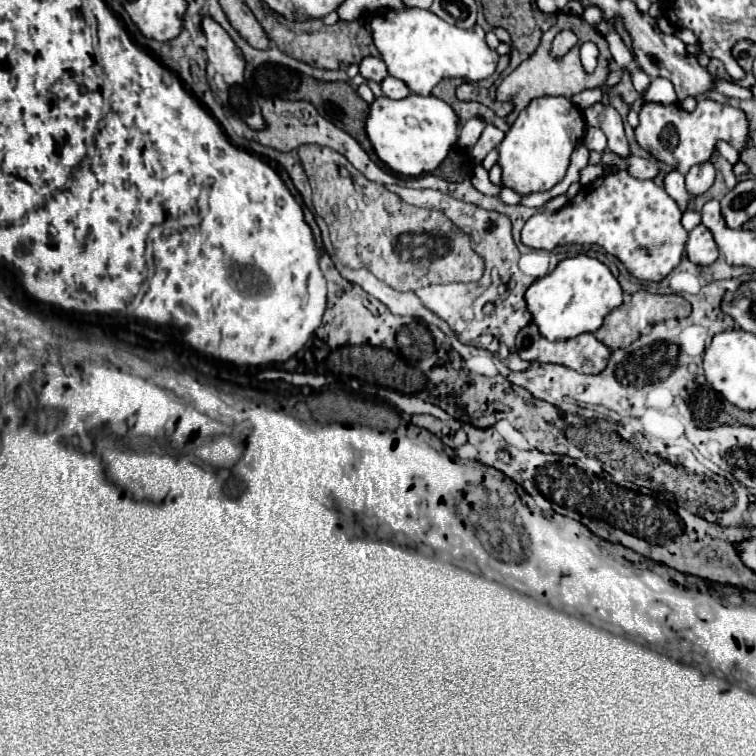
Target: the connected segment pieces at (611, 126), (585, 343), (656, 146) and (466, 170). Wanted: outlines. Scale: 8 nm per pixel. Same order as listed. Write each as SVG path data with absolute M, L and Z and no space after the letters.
M599 102L591 108L587 108L585 112L585 122L587 126L595 126L595 128L601 128L609 140L609 150L613 154L617 154L619 158L627 160L631 156L631 150L629 150L629 144L625 140L625 134L623 134L623 124L621 124L621 116L617 114L615 108L611 106L601 106Z
M531 322L517 334L517 352L523 360L537 360L537 362L551 362L551 364L563 364L567 368L577 370L579 374L599 374L609 360L611 350L599 342L593 334L579 334L575 338L563 340L563 342L549 342L537 332L537 326Z
M703 100L697 104L695 112L685 112L679 104L653 104L645 102L639 112L639 126L635 128L637 144L647 150L659 162L673 166L677 172L687 174L691 166L703 164L715 152L717 140L727 140L735 150L741 150L743 140L747 136L747 120L745 114L723 106L711 100Z
M453 148L447 160L435 170L435 174L449 182L463 182L465 178L471 176L473 168L475 168L475 162L469 156L469 152L463 148Z

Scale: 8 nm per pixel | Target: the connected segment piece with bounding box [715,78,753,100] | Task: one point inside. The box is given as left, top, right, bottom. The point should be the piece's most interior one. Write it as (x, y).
(729, 89)

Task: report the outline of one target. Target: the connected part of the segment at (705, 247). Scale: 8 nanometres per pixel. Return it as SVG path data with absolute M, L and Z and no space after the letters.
M699 224L697 228L693 228L687 240L687 256L691 262L701 264L701 266L707 266L717 260L719 250L715 248L715 240L707 226Z

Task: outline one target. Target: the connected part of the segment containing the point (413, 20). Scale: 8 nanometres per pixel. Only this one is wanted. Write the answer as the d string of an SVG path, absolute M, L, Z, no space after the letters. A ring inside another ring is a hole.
M383 8L373 14L371 32L389 74L403 80L411 92L423 96L431 94L433 86L443 78L463 78L467 82L483 80L495 72L499 58L499 54L485 44L485 32L479 24L463 30L447 24L431 10Z

